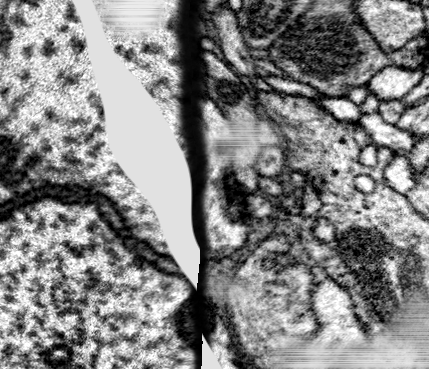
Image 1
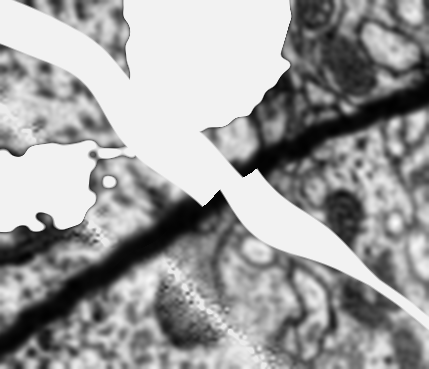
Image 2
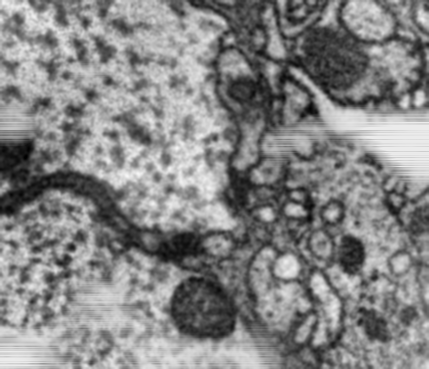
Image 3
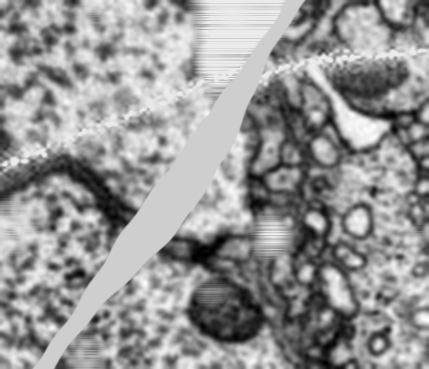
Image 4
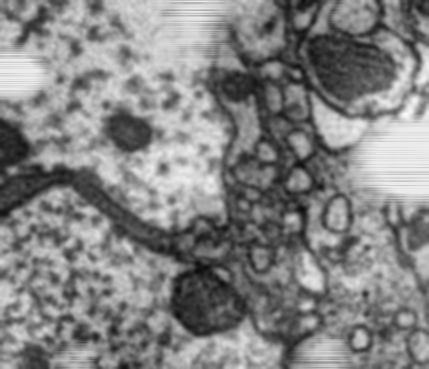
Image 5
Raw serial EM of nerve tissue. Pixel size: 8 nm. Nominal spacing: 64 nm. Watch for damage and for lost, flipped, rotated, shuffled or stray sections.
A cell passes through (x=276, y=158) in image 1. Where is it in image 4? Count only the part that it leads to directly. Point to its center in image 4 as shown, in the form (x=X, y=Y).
(x=286, y=179)

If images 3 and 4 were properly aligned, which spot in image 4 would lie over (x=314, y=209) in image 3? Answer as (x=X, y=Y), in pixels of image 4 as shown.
(x=336, y=215)

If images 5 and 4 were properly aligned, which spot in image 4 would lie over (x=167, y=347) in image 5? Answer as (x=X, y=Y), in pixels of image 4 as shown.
(x=183, y=349)

